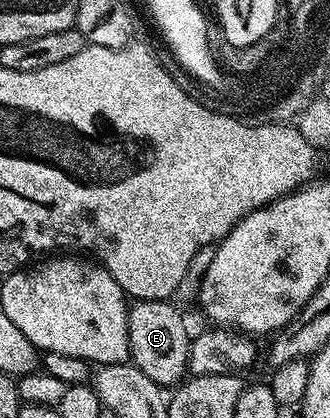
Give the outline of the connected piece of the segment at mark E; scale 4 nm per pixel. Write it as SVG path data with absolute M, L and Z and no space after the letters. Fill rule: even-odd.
M138 299L130 306L127 317L131 363L162 389L180 384L189 370L191 331L185 328L185 319L175 304L168 299Z

